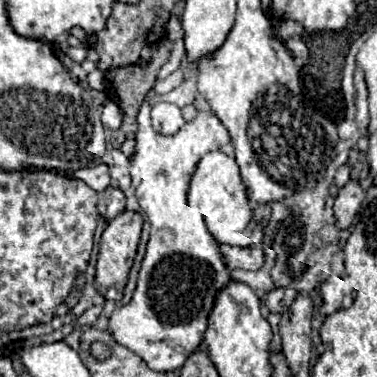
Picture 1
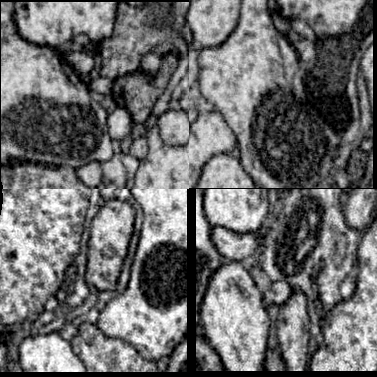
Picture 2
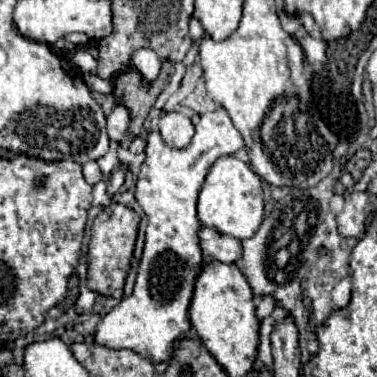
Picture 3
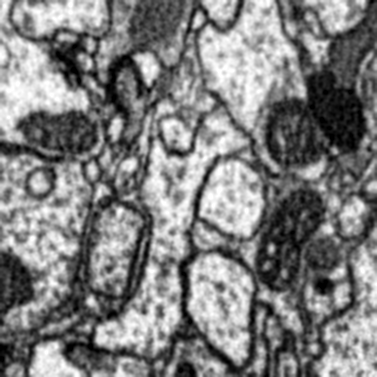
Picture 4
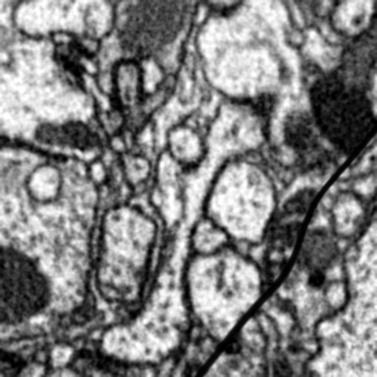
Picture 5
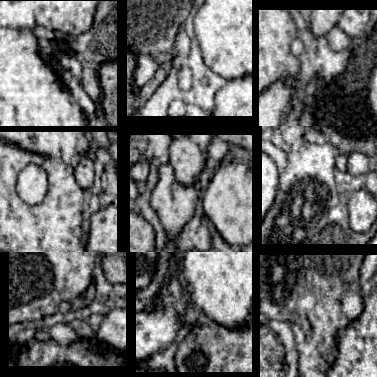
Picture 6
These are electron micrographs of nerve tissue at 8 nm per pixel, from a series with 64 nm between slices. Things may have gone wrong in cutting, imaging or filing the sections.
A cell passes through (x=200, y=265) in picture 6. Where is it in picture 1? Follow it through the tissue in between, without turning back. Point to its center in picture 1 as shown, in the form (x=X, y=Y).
(x=238, y=336)

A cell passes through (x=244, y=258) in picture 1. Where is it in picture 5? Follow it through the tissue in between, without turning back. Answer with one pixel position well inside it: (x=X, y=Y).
(x=207, y=239)

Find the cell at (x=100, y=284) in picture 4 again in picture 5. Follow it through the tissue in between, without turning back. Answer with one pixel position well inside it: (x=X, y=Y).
(x=122, y=268)

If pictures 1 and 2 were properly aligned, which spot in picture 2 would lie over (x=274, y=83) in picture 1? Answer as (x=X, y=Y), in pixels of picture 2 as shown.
(x=277, y=86)

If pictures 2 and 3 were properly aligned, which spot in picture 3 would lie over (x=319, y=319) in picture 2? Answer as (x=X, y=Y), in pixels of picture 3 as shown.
(x=312, y=326)

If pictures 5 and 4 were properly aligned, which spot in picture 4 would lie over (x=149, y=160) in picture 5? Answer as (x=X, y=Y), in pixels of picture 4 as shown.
(x=143, y=156)

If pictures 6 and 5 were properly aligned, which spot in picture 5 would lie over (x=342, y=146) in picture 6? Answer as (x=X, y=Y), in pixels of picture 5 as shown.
(x=338, y=158)

